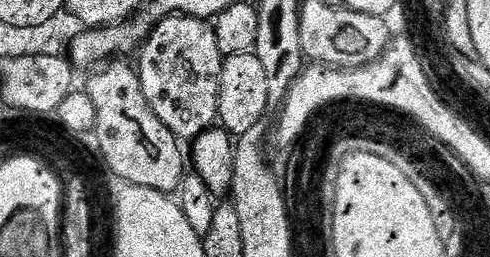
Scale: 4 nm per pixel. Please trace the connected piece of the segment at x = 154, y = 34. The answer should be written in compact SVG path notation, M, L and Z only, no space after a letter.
M166 16L152 28L147 39L143 41L143 47L137 53L137 71L141 90L145 90L145 98L165 122L165 126L180 141L193 142L203 132L216 127L219 118L219 95L221 94L221 70L225 57L221 50L217 50L217 34L214 23L207 20L199 20L196 16Z

